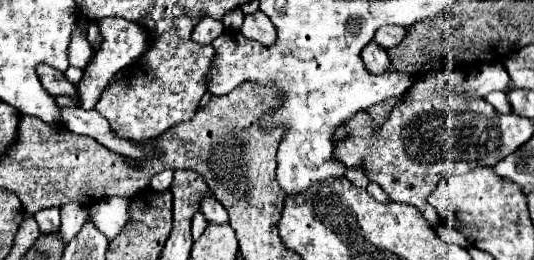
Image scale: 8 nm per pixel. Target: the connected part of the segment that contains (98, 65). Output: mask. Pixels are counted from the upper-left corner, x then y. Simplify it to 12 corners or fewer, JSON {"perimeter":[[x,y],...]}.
{"perimeter":[[101,18],[103,46],[77,86],[95,108],[121,68],[149,52],[149,32],[123,18]]}

